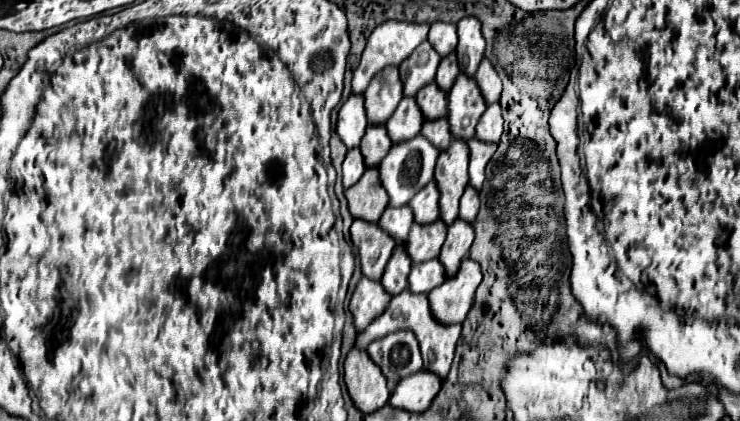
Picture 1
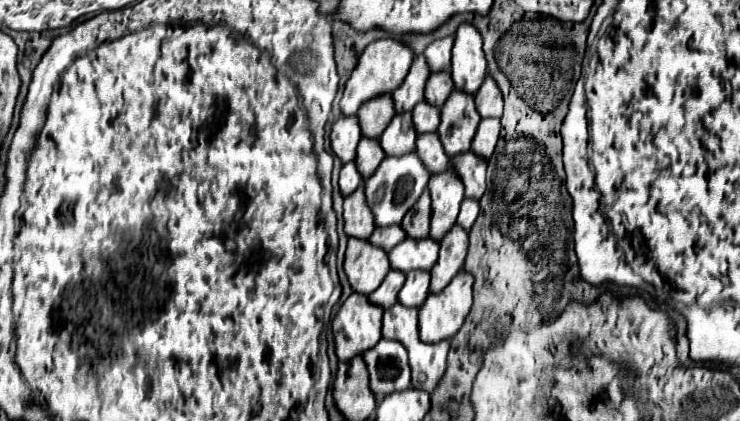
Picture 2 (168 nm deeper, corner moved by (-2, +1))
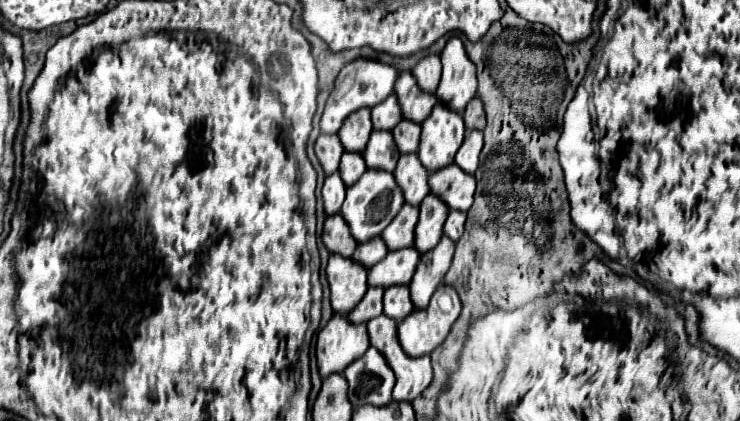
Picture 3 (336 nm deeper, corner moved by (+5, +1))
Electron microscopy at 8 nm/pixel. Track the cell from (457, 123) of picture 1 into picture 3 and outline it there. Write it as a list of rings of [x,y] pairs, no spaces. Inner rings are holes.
[[[436,105],[432,113],[422,121],[418,157],[420,163],[432,173],[448,167],[464,139],[464,121],[460,113]]]

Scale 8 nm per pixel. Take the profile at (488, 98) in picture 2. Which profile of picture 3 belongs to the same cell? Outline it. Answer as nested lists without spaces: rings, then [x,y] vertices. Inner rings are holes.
[[[474,97],[470,103],[468,103],[468,107],[466,107],[466,111],[462,113],[462,117],[464,117],[464,125],[466,125],[466,129],[484,129],[484,125],[486,125],[486,115],[484,115],[484,107],[482,107],[482,101],[478,101],[478,97]]]

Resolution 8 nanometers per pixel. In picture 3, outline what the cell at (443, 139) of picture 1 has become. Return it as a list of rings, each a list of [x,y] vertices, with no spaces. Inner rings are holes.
[[[414,153],[400,157],[394,177],[396,183],[400,183],[400,189],[404,189],[404,203],[420,205],[420,201],[428,195],[428,171],[420,165]]]

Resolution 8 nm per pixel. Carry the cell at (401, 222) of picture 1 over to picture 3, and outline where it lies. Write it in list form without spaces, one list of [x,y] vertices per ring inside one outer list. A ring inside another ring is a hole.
[[[374,237],[368,243],[360,243],[356,247],[356,253],[352,255],[352,261],[360,261],[360,265],[364,265],[364,269],[370,269],[372,265],[376,265],[376,261],[384,259],[388,253],[384,241],[380,237]]]

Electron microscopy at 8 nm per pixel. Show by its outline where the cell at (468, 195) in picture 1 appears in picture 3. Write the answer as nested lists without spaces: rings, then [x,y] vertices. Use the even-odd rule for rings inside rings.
[[[450,211],[448,219],[444,223],[444,235],[450,237],[452,241],[458,241],[464,233],[464,223],[466,223],[466,213],[462,211]]]

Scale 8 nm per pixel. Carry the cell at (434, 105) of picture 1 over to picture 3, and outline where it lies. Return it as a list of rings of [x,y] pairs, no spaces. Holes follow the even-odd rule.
[[[400,121],[396,129],[392,129],[392,137],[396,141],[398,153],[416,153],[420,143],[420,125],[412,121]]]

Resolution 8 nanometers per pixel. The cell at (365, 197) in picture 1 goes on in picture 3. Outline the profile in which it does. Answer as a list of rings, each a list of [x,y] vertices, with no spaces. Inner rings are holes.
[[[332,215],[326,219],[324,231],[322,231],[322,241],[330,253],[342,255],[342,257],[352,257],[352,253],[358,245],[340,215]]]

